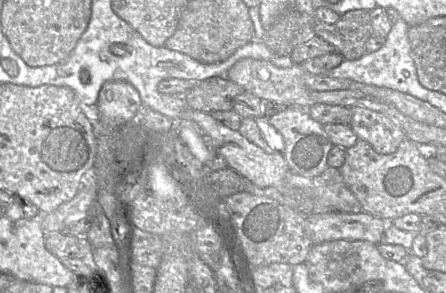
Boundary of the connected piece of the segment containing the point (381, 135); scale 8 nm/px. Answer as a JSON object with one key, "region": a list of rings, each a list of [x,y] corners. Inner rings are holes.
{"region":[[[352,106],[349,126],[359,140],[368,142],[375,152],[386,155],[396,151],[406,138],[403,129],[390,117],[362,107]]]}

